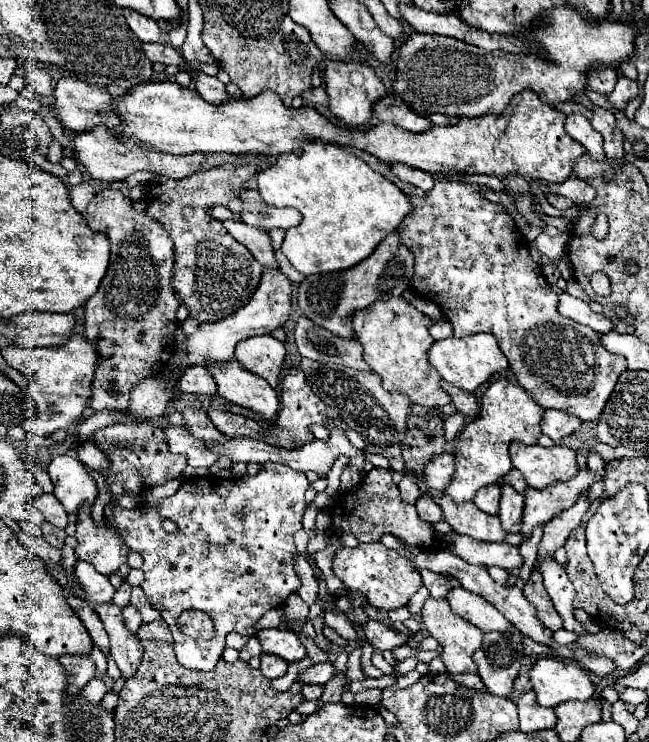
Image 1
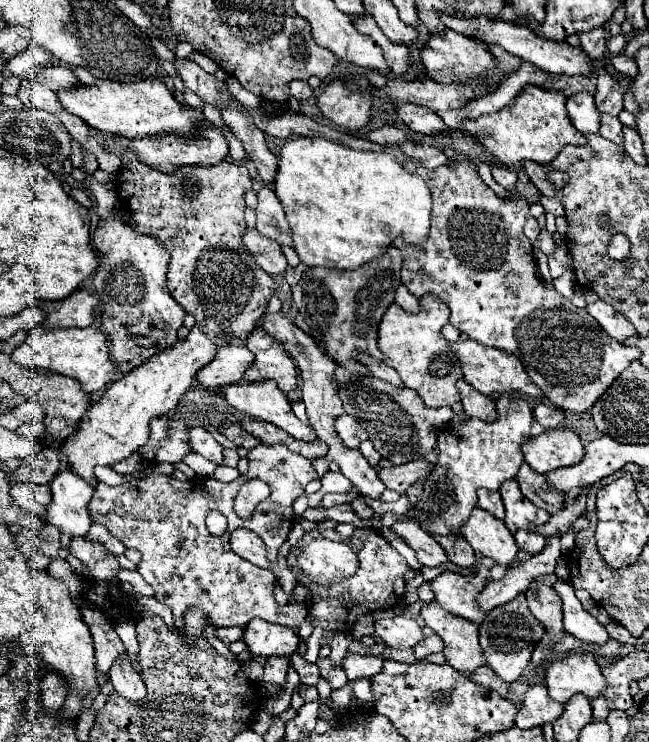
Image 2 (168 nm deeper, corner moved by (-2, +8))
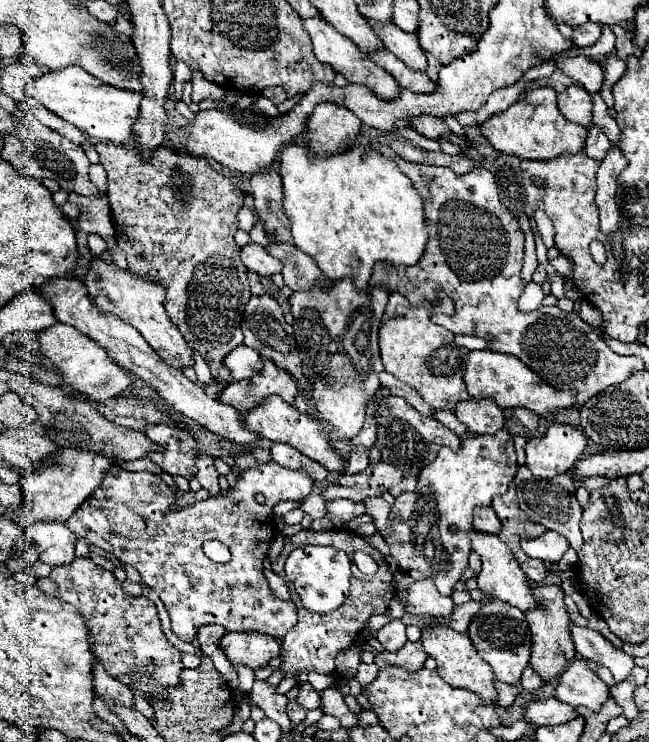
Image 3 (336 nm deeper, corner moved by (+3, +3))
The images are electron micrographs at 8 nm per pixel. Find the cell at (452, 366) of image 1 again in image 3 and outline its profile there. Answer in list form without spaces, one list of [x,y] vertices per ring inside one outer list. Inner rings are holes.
[[[473,350],[467,354],[465,384],[467,392],[473,398],[491,398],[499,408],[523,406],[539,416],[545,412],[553,412],[557,408],[571,408],[575,404],[575,392],[551,388],[537,374],[533,374],[519,358],[511,354],[499,354],[493,350]]]

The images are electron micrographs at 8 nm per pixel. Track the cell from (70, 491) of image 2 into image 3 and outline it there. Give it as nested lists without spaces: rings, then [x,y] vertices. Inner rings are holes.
[[[35,522],[25,528],[25,536],[39,548],[39,560],[51,566],[69,564],[75,554],[77,536],[65,526],[65,522]]]

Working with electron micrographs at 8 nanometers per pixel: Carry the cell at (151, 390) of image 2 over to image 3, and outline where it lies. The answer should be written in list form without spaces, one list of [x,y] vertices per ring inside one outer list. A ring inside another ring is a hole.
[[[59,448],[53,456],[49,456],[29,478],[21,478],[21,488],[25,492],[25,504],[19,512],[7,512],[7,516],[19,526],[35,524],[39,520],[67,520],[79,504],[91,496],[103,482],[103,476],[113,466],[111,460],[103,452],[87,452],[77,448]]]

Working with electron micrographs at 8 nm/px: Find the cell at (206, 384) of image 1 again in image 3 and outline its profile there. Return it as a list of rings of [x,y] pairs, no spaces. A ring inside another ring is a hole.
[[[249,346],[235,348],[235,352],[225,356],[223,364],[231,372],[231,382],[239,382],[239,380],[251,378],[251,376],[255,376],[263,368],[261,356],[253,348],[249,348]]]

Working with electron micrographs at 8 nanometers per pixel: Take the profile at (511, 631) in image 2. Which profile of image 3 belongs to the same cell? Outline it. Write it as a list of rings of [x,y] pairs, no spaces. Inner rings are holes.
[[[493,600],[485,604],[481,612],[469,624],[469,638],[479,656],[493,668],[495,676],[505,684],[517,684],[531,658],[531,632],[525,622],[525,614],[511,604]]]

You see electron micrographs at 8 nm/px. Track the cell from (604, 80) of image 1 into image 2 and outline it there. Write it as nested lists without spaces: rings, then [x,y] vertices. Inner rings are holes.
[[[596,27],[592,31],[582,31],[578,33],[580,37],[580,47],[592,57],[592,59],[602,59],[606,51],[606,29]]]

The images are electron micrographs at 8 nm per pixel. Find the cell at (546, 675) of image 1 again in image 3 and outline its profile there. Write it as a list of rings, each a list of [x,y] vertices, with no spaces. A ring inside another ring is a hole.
[[[579,658],[569,666],[561,676],[553,690],[553,698],[573,706],[573,708],[589,708],[599,710],[603,700],[609,696],[609,686],[591,670],[589,662]]]

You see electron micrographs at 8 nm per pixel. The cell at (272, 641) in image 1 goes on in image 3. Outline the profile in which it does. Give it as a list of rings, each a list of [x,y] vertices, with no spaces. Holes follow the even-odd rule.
[[[227,632],[221,638],[221,648],[233,664],[241,662],[251,670],[267,666],[281,652],[279,640],[261,632]]]

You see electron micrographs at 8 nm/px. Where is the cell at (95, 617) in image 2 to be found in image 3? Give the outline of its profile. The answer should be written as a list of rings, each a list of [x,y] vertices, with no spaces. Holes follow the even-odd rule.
[[[93,660],[93,686],[95,686],[95,692],[105,700],[107,708],[111,708],[111,704],[133,706],[133,694],[129,686],[109,676],[103,664],[99,664],[97,660]]]

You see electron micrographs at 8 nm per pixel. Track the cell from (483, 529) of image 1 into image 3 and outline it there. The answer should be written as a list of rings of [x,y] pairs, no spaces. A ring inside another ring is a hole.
[[[471,530],[469,532],[469,540],[471,540],[473,550],[481,556],[481,562],[483,562],[483,570],[477,576],[477,584],[483,590],[483,594],[493,594],[499,600],[509,602],[511,606],[515,606],[515,608],[519,608],[523,612],[529,610],[529,608],[535,608],[535,598],[533,598],[531,588],[527,586],[525,572],[521,570],[519,562],[511,554],[511,550],[497,538],[497,534],[487,534],[487,532]]]

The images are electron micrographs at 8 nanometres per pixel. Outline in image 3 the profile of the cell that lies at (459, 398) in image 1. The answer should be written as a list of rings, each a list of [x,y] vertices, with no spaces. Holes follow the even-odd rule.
[[[469,398],[465,402],[459,402],[455,414],[473,434],[495,434],[505,426],[503,410],[487,398]]]

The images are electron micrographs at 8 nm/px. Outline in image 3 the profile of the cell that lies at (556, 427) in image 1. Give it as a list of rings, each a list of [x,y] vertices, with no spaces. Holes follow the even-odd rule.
[[[515,408],[515,416],[519,418],[519,422],[527,428],[527,430],[537,430],[539,426],[539,416],[535,416],[535,412],[527,410],[527,408]]]

